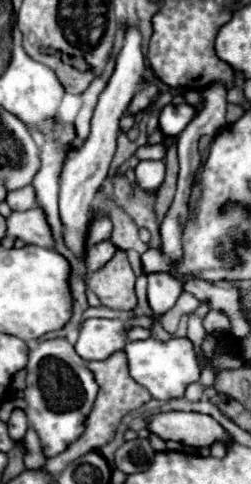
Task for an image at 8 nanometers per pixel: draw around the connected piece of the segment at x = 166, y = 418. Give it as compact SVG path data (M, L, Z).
M160 413L150 419L148 429L164 441L180 441L188 447L210 447L212 443L232 443L228 431L210 415L202 413Z

